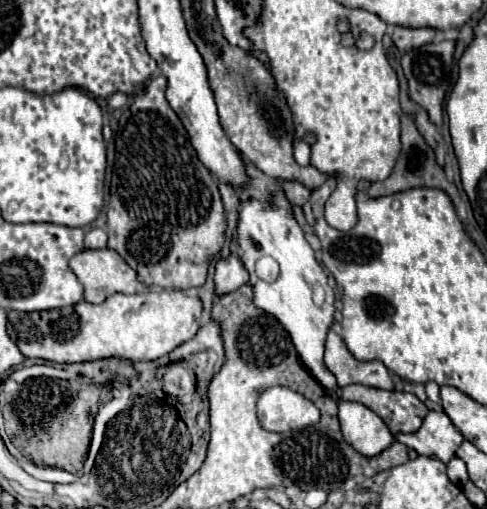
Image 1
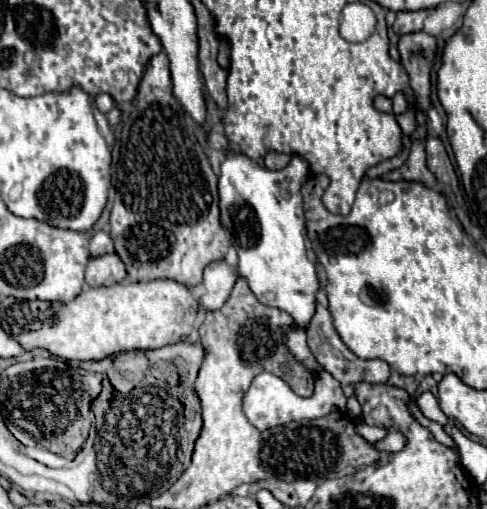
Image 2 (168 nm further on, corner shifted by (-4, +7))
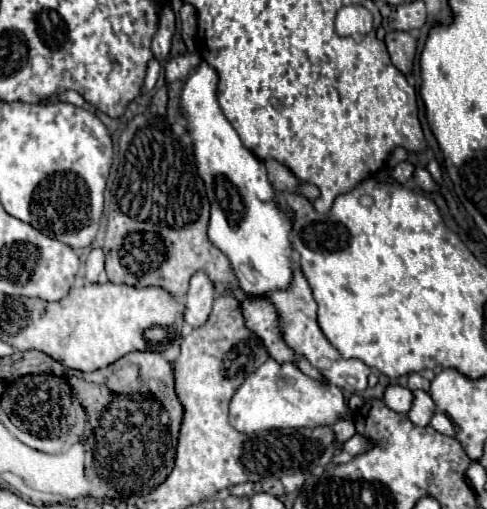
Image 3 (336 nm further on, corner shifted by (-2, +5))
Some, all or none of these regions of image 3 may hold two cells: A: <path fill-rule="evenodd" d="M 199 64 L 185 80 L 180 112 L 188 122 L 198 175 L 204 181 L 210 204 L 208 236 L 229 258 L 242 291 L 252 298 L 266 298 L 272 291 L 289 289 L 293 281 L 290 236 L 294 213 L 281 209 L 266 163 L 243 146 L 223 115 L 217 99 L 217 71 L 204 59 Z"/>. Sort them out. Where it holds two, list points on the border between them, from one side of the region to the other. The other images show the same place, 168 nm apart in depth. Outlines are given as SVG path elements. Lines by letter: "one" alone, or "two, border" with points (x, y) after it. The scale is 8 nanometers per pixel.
A: one

